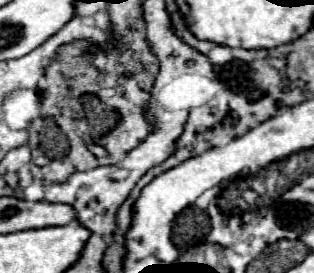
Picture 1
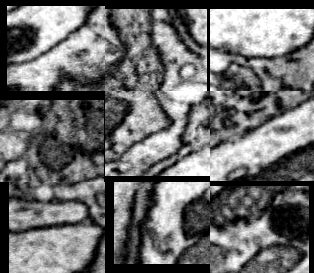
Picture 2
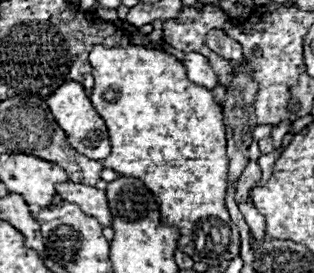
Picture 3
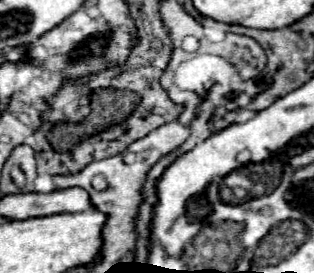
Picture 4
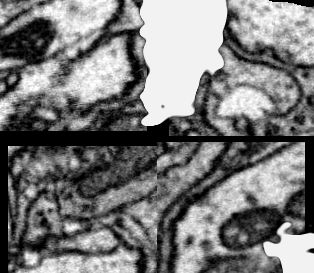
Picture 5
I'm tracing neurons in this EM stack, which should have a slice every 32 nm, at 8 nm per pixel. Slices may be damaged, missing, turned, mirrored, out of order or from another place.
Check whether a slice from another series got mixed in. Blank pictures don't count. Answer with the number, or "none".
3

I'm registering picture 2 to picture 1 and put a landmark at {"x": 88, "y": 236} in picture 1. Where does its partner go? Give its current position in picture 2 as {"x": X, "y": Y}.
{"x": 97, "y": 235}

